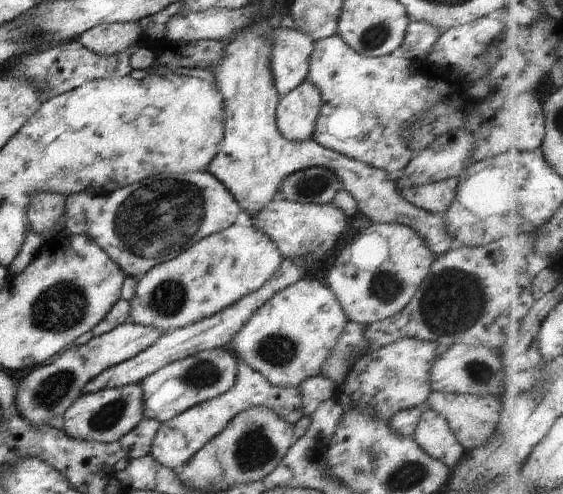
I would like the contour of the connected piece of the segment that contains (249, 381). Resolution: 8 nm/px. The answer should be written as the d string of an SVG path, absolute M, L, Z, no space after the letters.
M238 360L237 379L233 387L212 400L201 402L182 414L161 422L150 455L171 469L185 465L211 438L220 434L238 413L257 406L274 410L291 425L304 415L299 389L272 386L257 370L252 370L244 361Z

